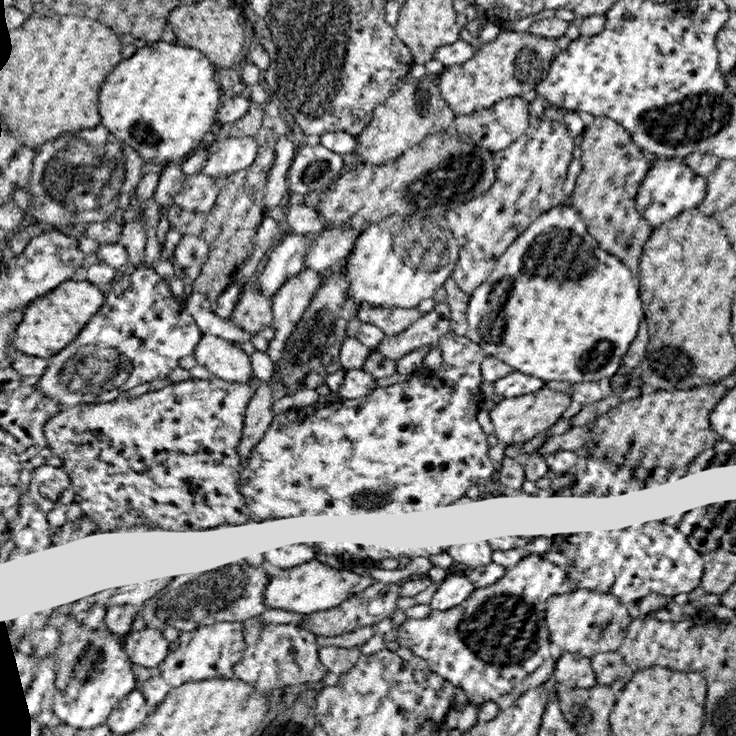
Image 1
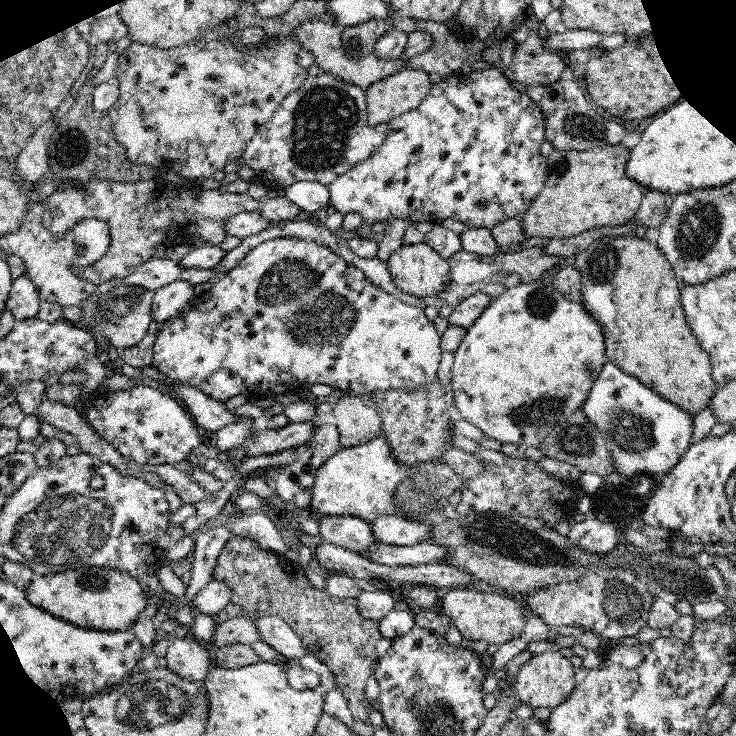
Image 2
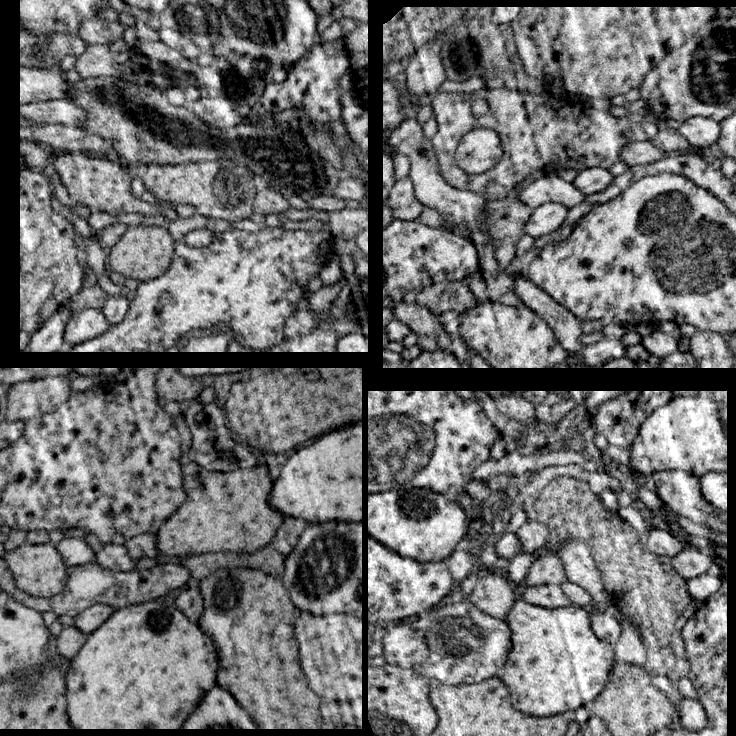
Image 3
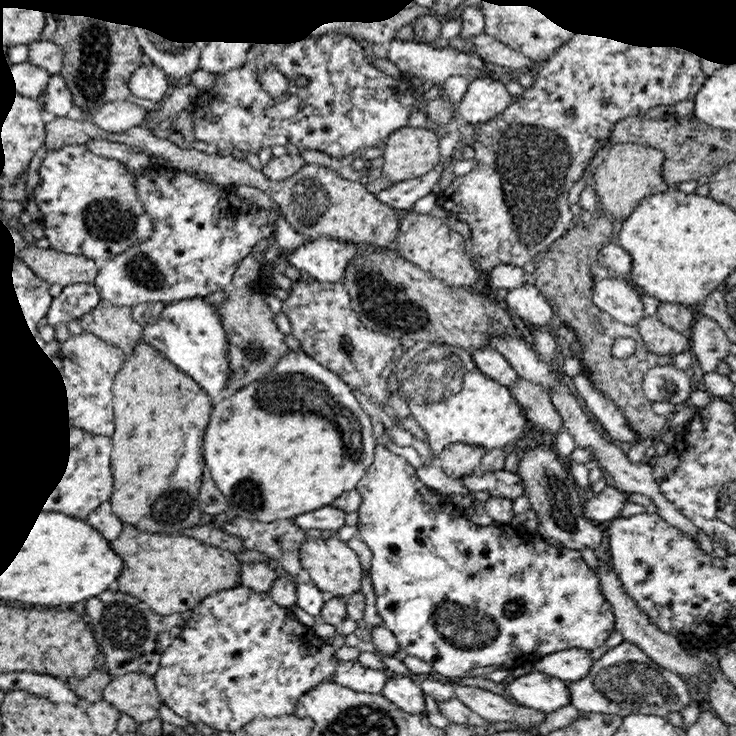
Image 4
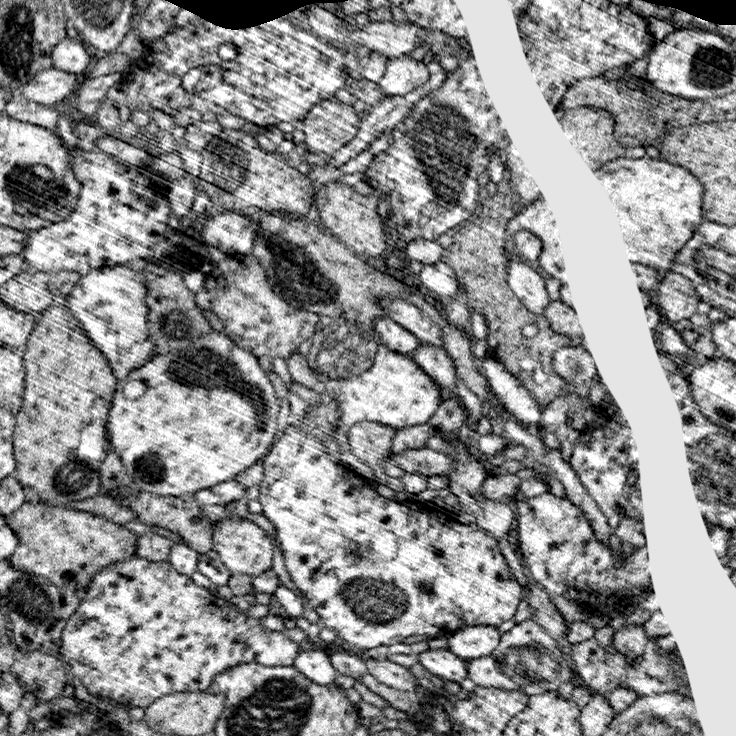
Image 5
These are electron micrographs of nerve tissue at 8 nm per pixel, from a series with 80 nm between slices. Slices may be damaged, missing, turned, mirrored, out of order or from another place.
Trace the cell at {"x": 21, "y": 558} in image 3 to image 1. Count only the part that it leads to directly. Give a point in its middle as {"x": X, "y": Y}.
{"x": 517, "y": 420}

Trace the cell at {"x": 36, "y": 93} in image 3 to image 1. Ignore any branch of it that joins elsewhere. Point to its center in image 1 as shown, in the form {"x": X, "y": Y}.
{"x": 330, "y": 248}

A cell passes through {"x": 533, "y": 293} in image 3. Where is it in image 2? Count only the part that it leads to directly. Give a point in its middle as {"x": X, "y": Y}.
{"x": 212, "y": 414}

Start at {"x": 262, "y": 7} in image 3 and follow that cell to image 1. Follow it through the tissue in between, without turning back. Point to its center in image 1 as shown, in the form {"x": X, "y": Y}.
{"x": 671, "y": 189}

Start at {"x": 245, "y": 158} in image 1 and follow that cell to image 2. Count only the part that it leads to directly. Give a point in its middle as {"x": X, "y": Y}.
{"x": 284, "y": 640}

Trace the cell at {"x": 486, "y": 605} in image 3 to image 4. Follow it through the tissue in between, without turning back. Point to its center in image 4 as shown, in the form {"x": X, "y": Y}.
{"x": 708, "y": 345}

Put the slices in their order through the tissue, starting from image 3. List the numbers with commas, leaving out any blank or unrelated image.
3, 2, 5, 4, 1

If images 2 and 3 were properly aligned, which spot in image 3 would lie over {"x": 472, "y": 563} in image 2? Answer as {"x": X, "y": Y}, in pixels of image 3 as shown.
{"x": 84, "y": 126}

